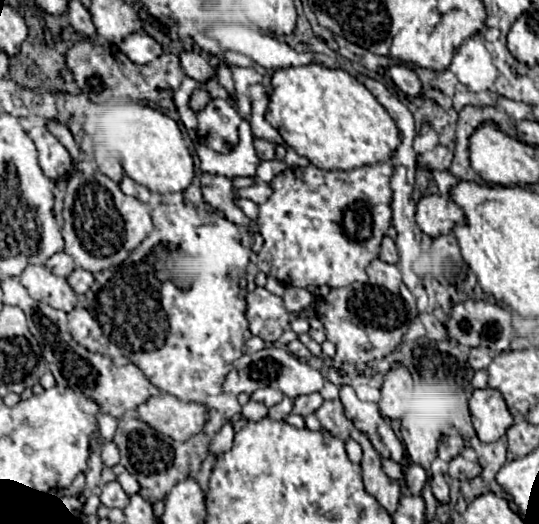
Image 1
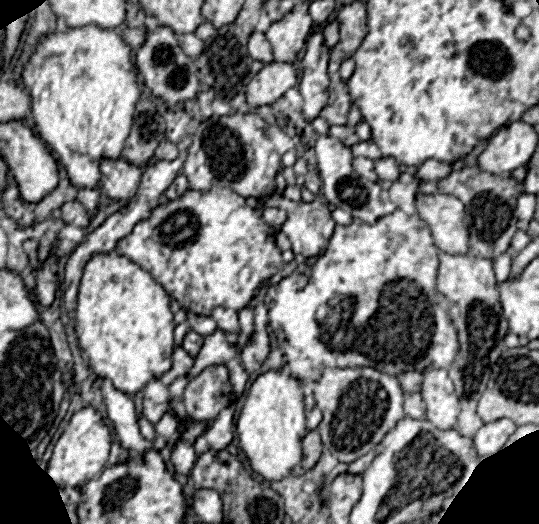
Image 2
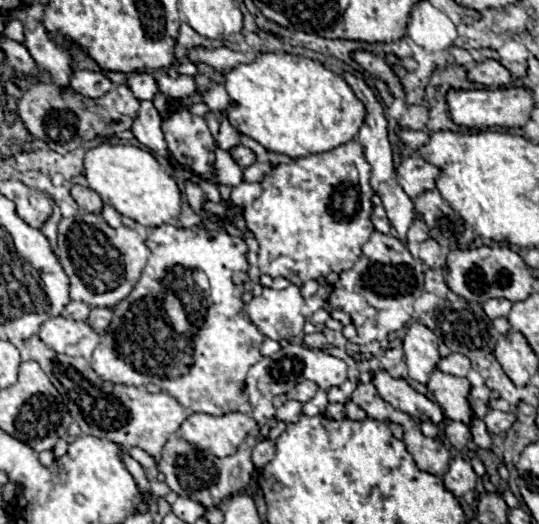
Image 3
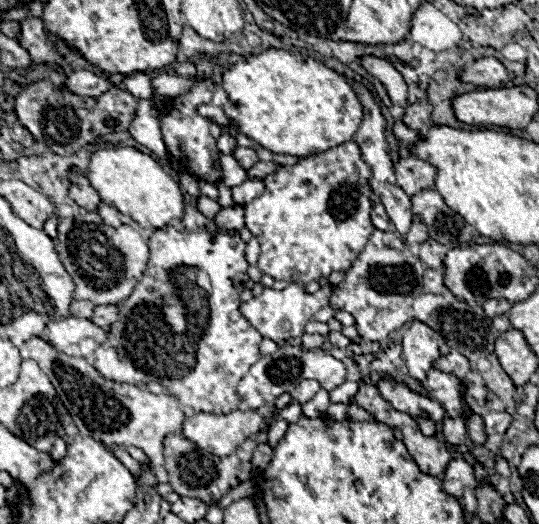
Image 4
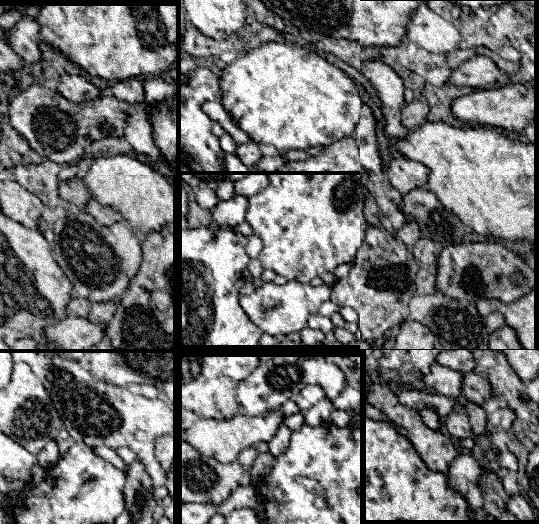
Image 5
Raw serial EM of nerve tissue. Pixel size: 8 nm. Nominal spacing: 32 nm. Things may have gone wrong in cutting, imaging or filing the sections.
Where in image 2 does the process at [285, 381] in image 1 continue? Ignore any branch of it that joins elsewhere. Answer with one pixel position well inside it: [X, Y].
[358, 195]

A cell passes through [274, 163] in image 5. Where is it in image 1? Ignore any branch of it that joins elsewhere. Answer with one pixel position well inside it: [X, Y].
[268, 170]

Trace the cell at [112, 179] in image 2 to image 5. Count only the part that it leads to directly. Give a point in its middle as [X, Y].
[404, 175]

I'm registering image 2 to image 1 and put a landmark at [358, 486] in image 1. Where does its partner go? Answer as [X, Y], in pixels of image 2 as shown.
[368, 43]

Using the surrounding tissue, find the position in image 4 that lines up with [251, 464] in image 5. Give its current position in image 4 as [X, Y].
[250, 457]

